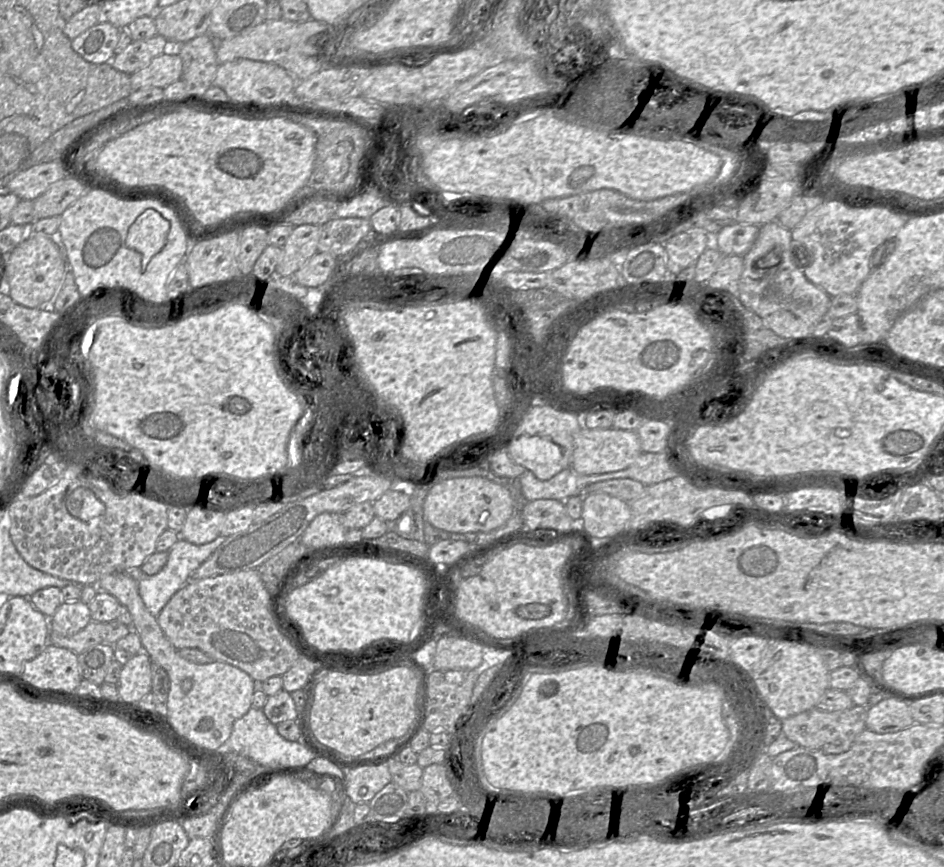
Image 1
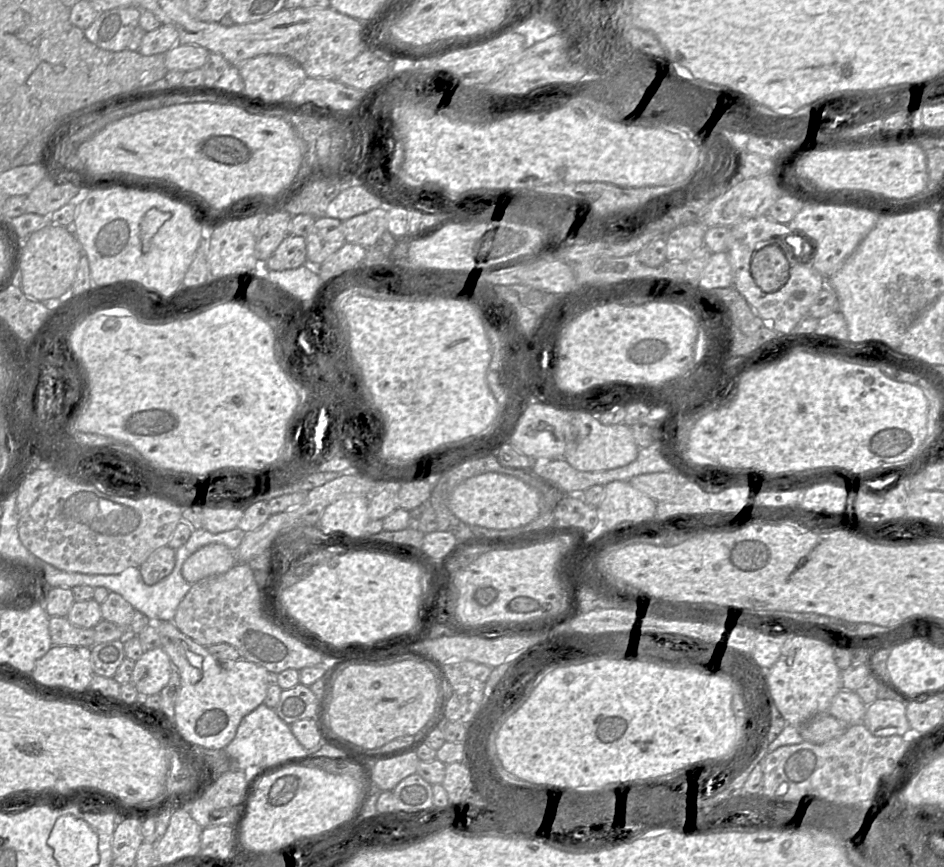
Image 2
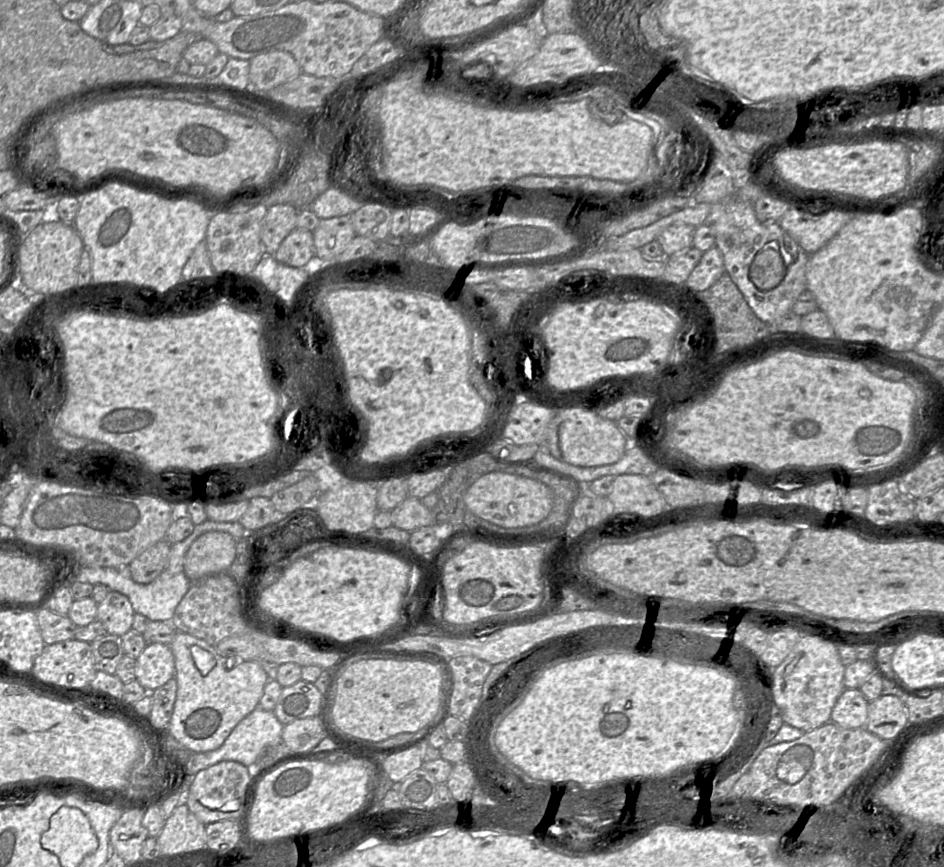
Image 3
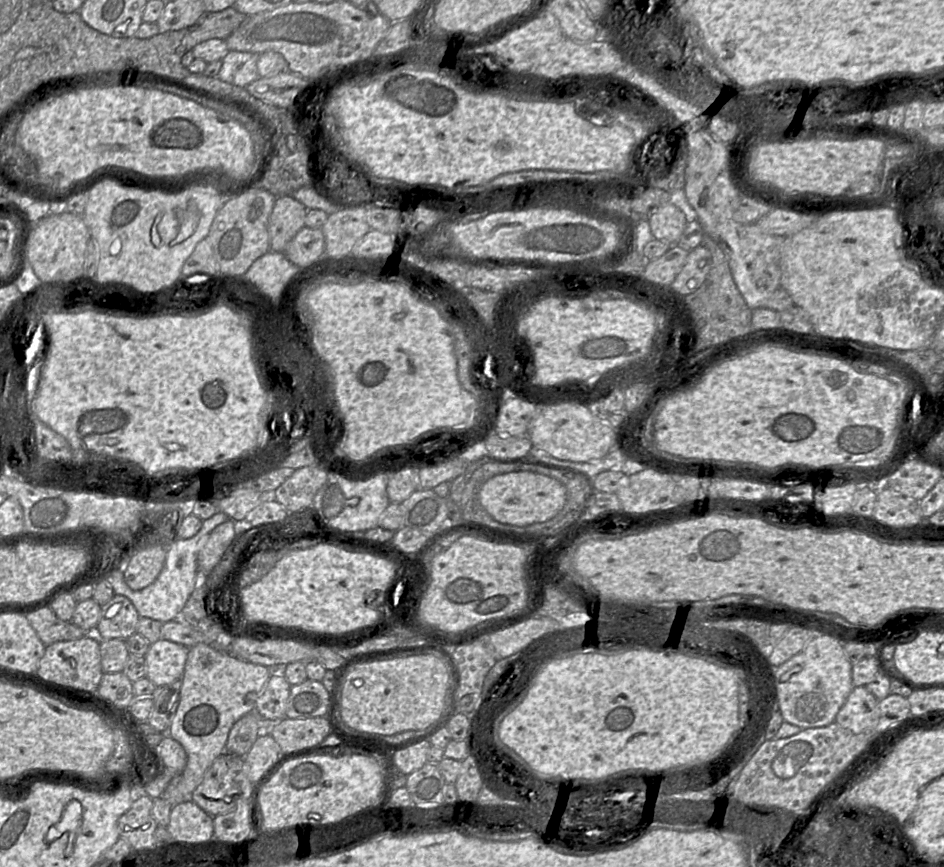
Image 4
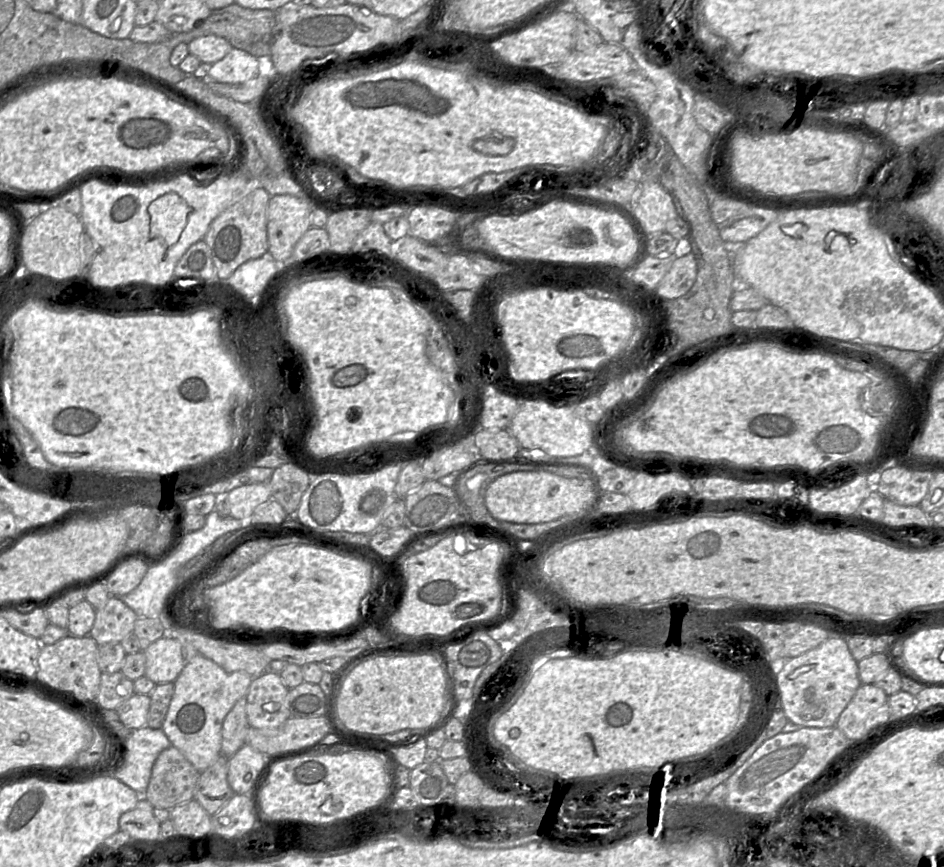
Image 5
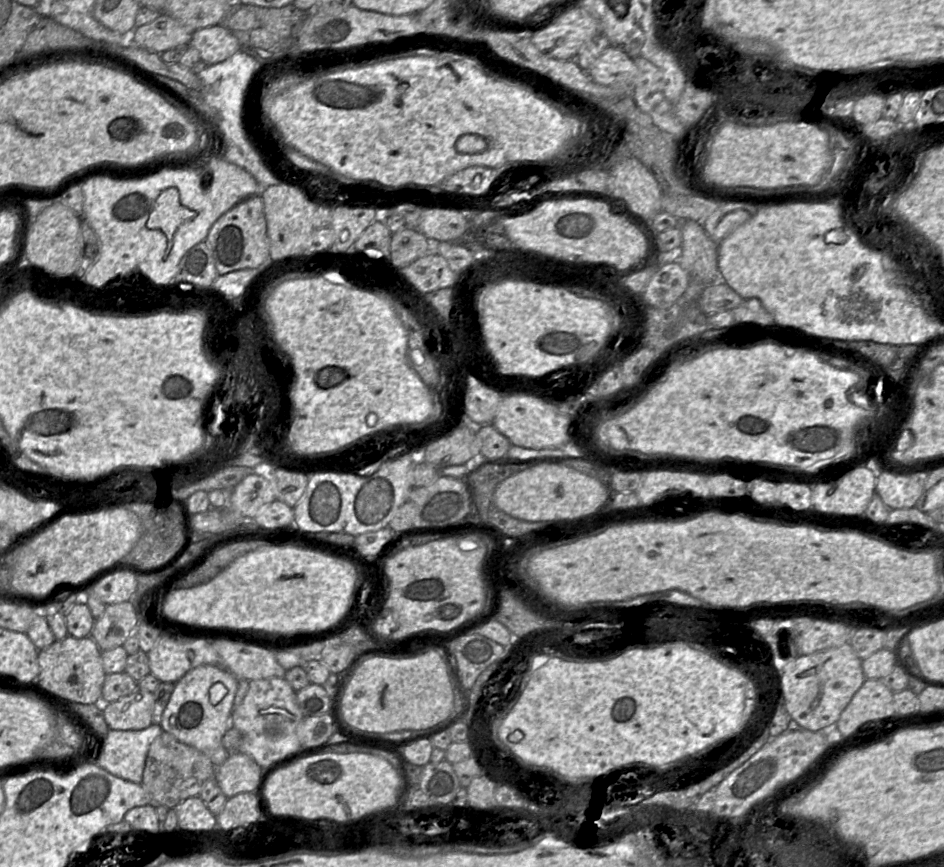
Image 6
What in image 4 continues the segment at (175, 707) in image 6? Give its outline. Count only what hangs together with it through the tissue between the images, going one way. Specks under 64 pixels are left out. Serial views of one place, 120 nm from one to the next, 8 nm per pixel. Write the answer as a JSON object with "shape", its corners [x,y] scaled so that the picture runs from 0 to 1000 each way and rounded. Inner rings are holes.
{"shape":[[[210,742],[199,749],[199,757],[192,781],[189,814],[177,848],[189,855],[197,866],[198,881],[194,889],[185,893],[168,920],[182,931],[203,923],[207,909],[212,904],[220,885],[238,866],[242,847],[256,826],[269,819],[273,803],[286,782],[284,769],[251,759],[240,750],[229,745]]]}

